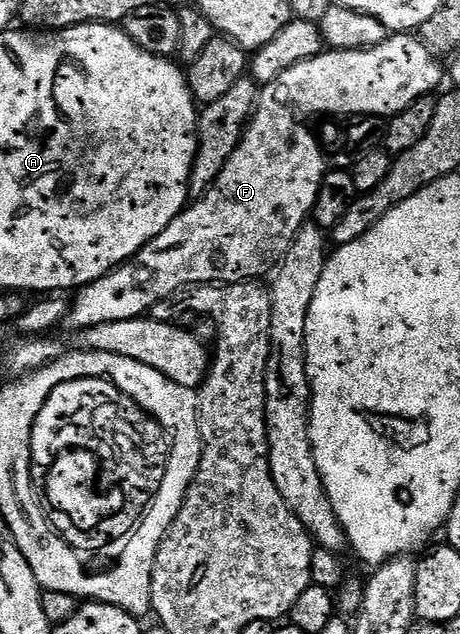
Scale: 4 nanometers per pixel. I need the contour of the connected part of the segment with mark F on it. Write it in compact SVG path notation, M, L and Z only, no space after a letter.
M394 32L380 44L376 44L367 50L332 50L327 49L321 54L317 54L312 60L304 60L300 64L296 64L292 68L288 68L284 72L280 72L280 76L276 76L276 80L265 83L261 87L258 95L258 105L246 127L242 131L242 138L238 142L236 152L232 152L232 156L228 160L228 164L224 164L224 172L220 172L220 176L215 180L214 187L201 195L195 204L187 205L182 213L172 220L172 224L168 224L168 228L164 228L164 232L160 232L160 236L156 236L144 248L140 248L140 252L136 252L136 256L131 258L129 262L124 262L117 266L115 270L110 270L104 276L100 276L100 280L96 280L92 284L82 287L73 295L70 302L70 311L66 314L64 323L65 329L70 329L71 332L79 330L87 330L88 328L96 328L100 324L116 324L120 320L132 320L133 318L141 318L149 315L150 309L160 300L172 298L179 290L184 290L188 286L201 286L203 284L225 284L228 282L245 282L247 280L258 280L263 276L265 270L273 271L275 267L282 261L282 257L288 252L288 248L294 243L294 237L300 232L300 228L307 225L308 219L314 213L314 205L316 204L316 196L320 192L320 184L322 183L323 174L327 173L328 165L322 159L322 150L318 147L318 142L314 139L314 134L306 125L313 120L317 114L342 114L341 116L349 116L351 114L376 114L379 116L393 116L399 114L404 108L408 108L408 104L412 104L418 98L424 98L433 95L434 89L441 84L442 78L444 82L444 66L441 66L439 55L433 50L429 50L426 43L421 37L415 36L410 32Z

